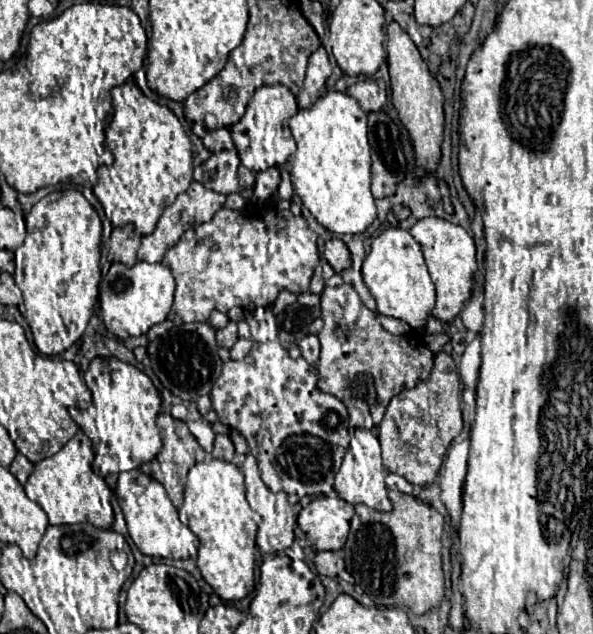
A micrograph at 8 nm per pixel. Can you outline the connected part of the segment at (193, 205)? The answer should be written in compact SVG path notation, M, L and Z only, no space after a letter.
M191 182L191 186L189 186L181 196L177 196L177 200L175 200L169 208L165 208L165 212L161 214L161 218L159 218L157 228L153 230L153 234L141 238L141 246L139 246L139 250L137 250L137 258L139 258L141 262L149 262L149 264L161 262L163 256L165 256L165 252L175 246L175 242L181 238L181 234L183 234L187 228L191 228L195 222L197 222L197 224L199 224L199 222L209 222L209 220L213 218L213 214L215 214L223 204L225 204L225 196L223 196L223 194L217 194L217 192L205 188L205 186L199 184L199 182Z

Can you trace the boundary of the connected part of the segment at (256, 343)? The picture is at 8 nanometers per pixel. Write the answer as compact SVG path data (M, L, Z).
M257 308L255 312L247 312L247 322L249 322L249 326L251 326L251 340L253 340L253 348L251 348L251 352L247 354L247 358L245 360L241 360L241 362L235 362L235 360L229 360L229 362L225 362L223 364L223 372L221 372L221 376L219 376L219 380L215 382L215 386L213 386L213 390L211 390L211 402L213 402L213 410L217 412L217 416L219 416L219 422L221 424L225 424L225 426L229 426L229 428L233 428L233 430L237 430L237 432L241 432L243 436L245 436L245 440L247 440L247 444L249 444L249 452L255 456L255 452L257 452L257 464L259 464L259 470L261 470L261 478L263 478L263 482L267 484L267 488L271 490L271 492L287 492L287 494L297 494L299 498L303 498L303 496L333 496L333 480L335 480L335 474L339 472L339 466L341 466L341 462L343 462L343 456L345 456L345 452L347 452L347 448L349 448L349 414L347 414L347 408L345 408L345 404L341 402L341 400L337 400L335 396L331 396L331 394L325 394L325 392L321 392L319 390L319 386L317 386L317 370L315 370L315 366L311 366L311 364L307 364L303 358L297 358L297 360L291 360L289 358L289 352L279 344L279 340L277 340L277 322L275 322L275 316L273 316L273 312L269 310L269 308Z

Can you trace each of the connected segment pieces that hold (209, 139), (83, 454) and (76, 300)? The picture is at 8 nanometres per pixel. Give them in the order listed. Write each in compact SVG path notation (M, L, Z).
M219 128L219 130L213 130L213 132L207 132L207 136L203 138L203 144L209 152L221 152L221 150L229 150L233 148L233 142L231 142L231 134L227 128Z
M79 430L57 454L35 464L33 474L25 484L25 494L29 500L37 502L49 516L49 524L93 524L95 528L111 528L113 508L111 490L105 480L97 478L91 470L93 445L91 440Z
M61 190L39 200L25 224L27 238L13 252L15 270L11 274L23 294L25 313L21 314L31 328L37 350L45 356L59 356L83 336L97 304L101 220L79 190Z

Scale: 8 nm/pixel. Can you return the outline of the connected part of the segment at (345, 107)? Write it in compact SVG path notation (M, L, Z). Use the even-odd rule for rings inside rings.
M327 92L309 110L299 110L289 122L291 134L297 142L297 150L291 156L291 182L301 202L323 224L335 234L361 234L365 232L375 216L375 198L371 194L371 154L367 142L367 114L359 108L357 100L343 92Z

